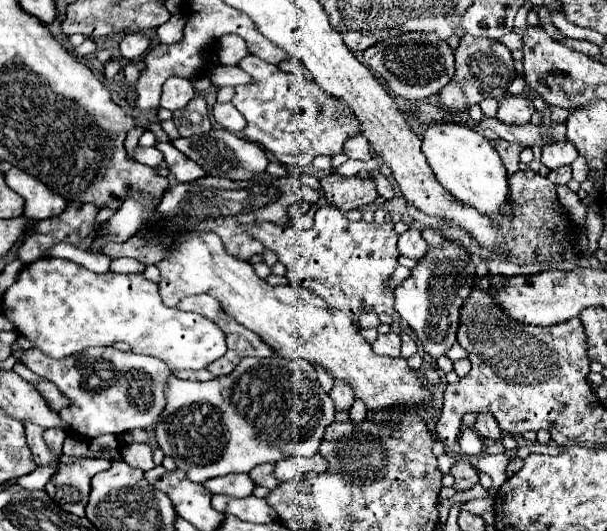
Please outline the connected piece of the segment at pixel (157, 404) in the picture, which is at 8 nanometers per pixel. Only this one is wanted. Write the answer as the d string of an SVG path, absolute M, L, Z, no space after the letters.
M90 347L82 353L70 355L66 359L50 359L46 357L42 351L36 348L26 350L21 362L34 373L38 373L40 377L52 381L58 385L58 389L72 401L70 407L60 411L60 417L72 425L72 429L76 431L76 435L80 437L100 437L104 433L126 433L134 427L140 429L154 429L158 423L158 417L166 405L166 397L164 397L164 387L166 387L166 379L172 375L172 371L154 357L148 355L138 355L138 353L124 353L118 351L114 347Z

